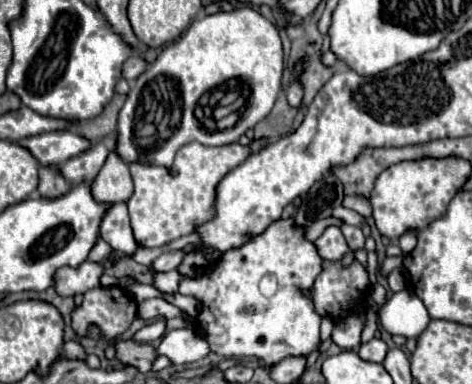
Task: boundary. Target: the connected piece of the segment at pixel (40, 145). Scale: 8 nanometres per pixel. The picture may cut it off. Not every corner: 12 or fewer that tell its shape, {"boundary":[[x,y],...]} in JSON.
{"boundary":[[71,130],[19,140],[43,166],[81,154],[91,140]]}

